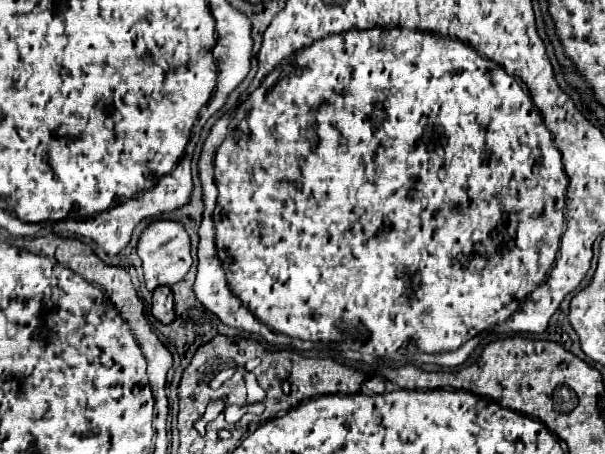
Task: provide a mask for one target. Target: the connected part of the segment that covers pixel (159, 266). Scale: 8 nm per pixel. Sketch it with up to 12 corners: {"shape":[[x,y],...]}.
{"shape":[[154,219],[138,239],[148,291],[192,265],[180,221]]}

